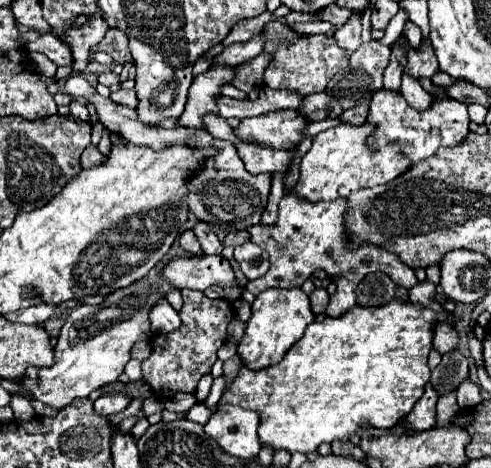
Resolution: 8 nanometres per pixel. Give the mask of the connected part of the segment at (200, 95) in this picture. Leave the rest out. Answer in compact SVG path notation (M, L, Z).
M214 67L214 69L208 69L206 73L194 77L192 89L188 93L186 109L180 117L180 125L182 127L204 127L202 115L208 111L218 113L214 97L220 95L220 85L230 83L232 75L234 75L232 67Z

